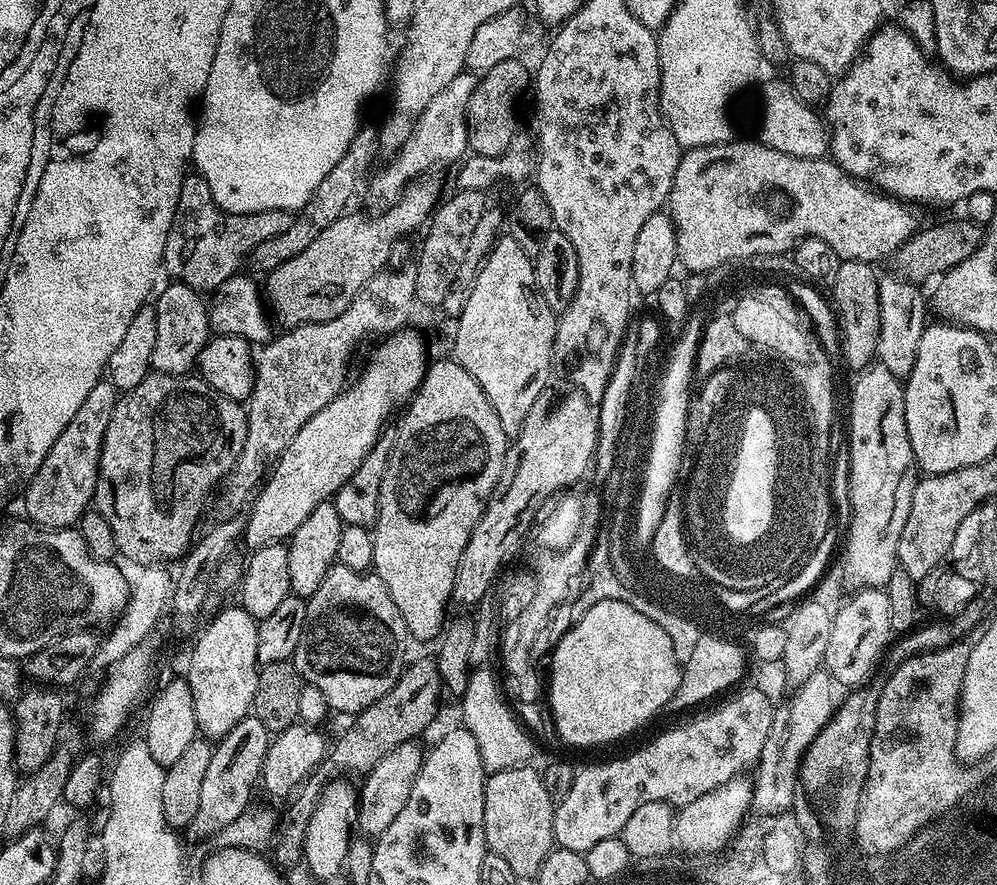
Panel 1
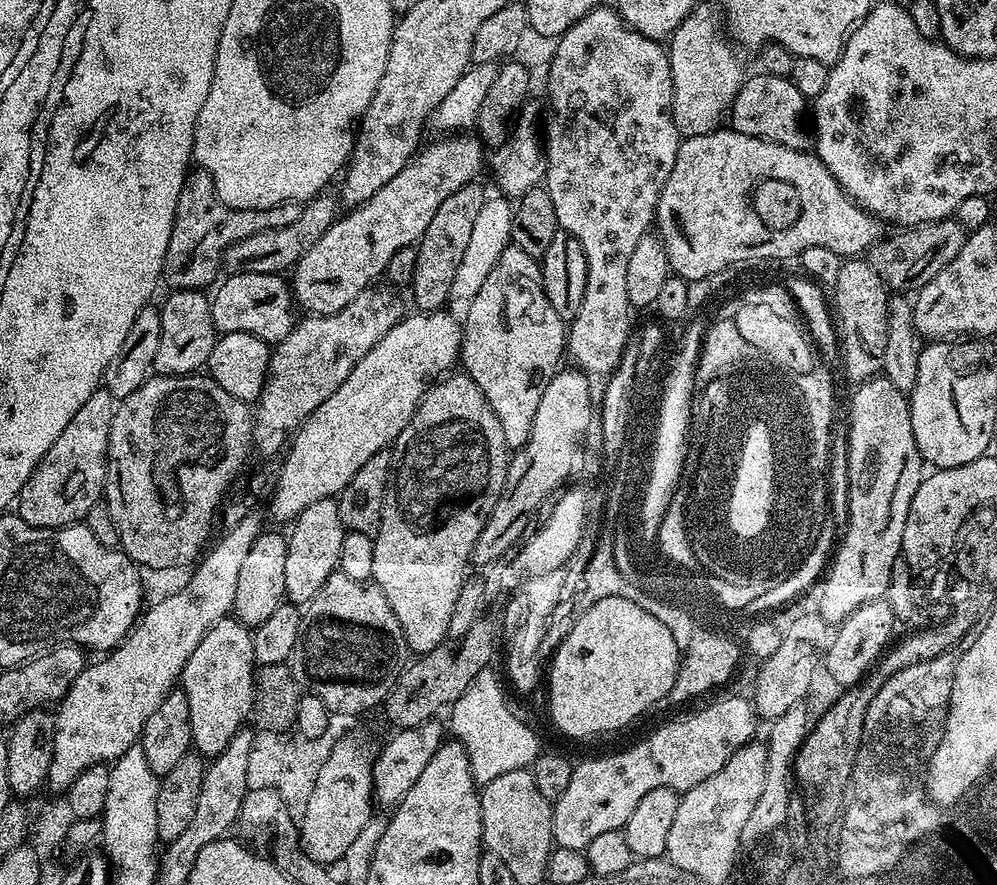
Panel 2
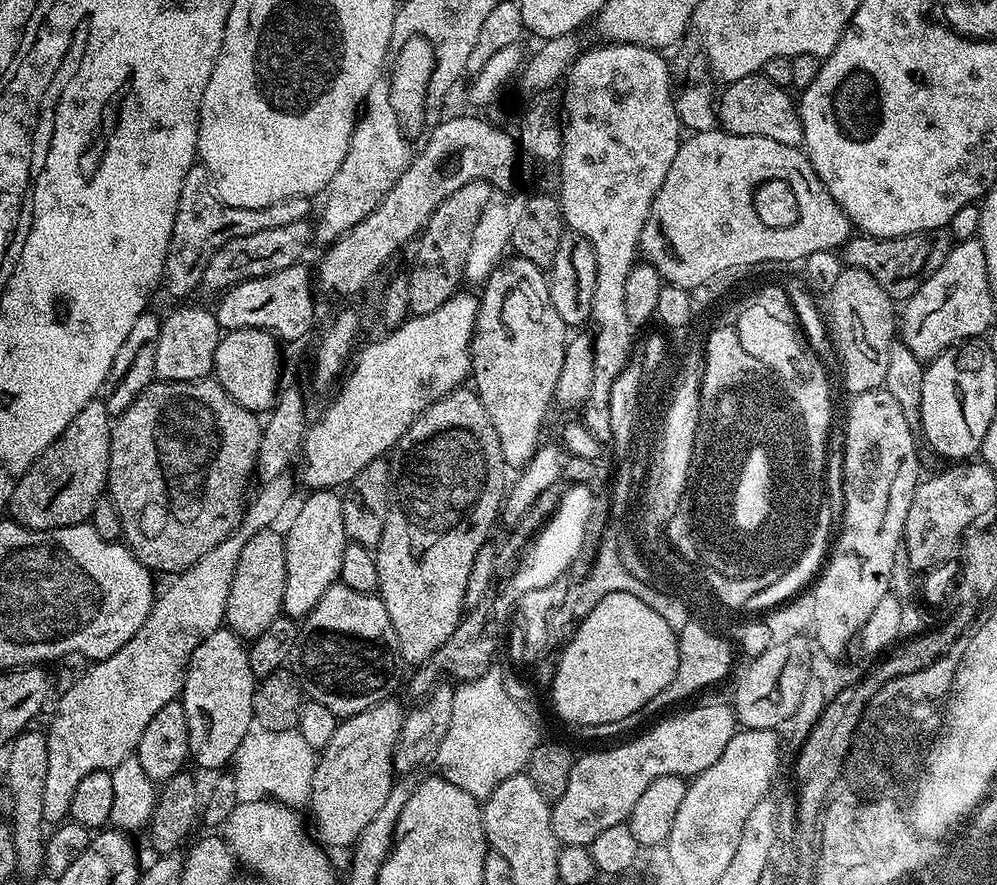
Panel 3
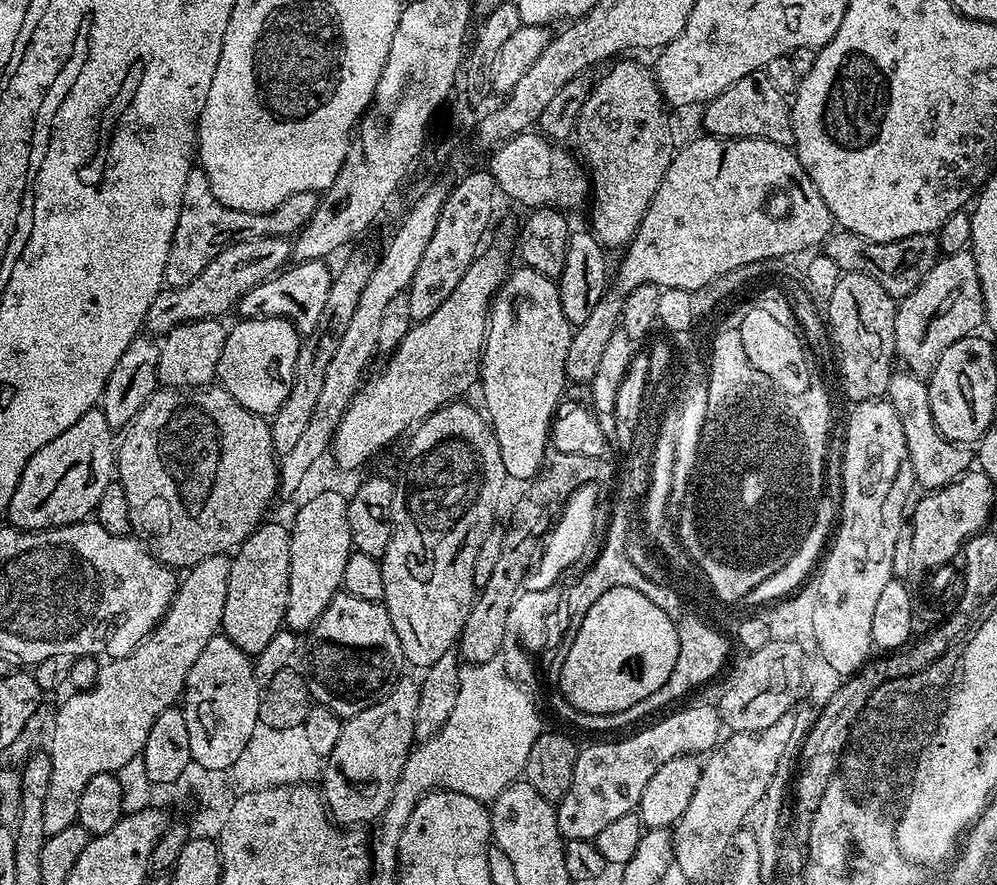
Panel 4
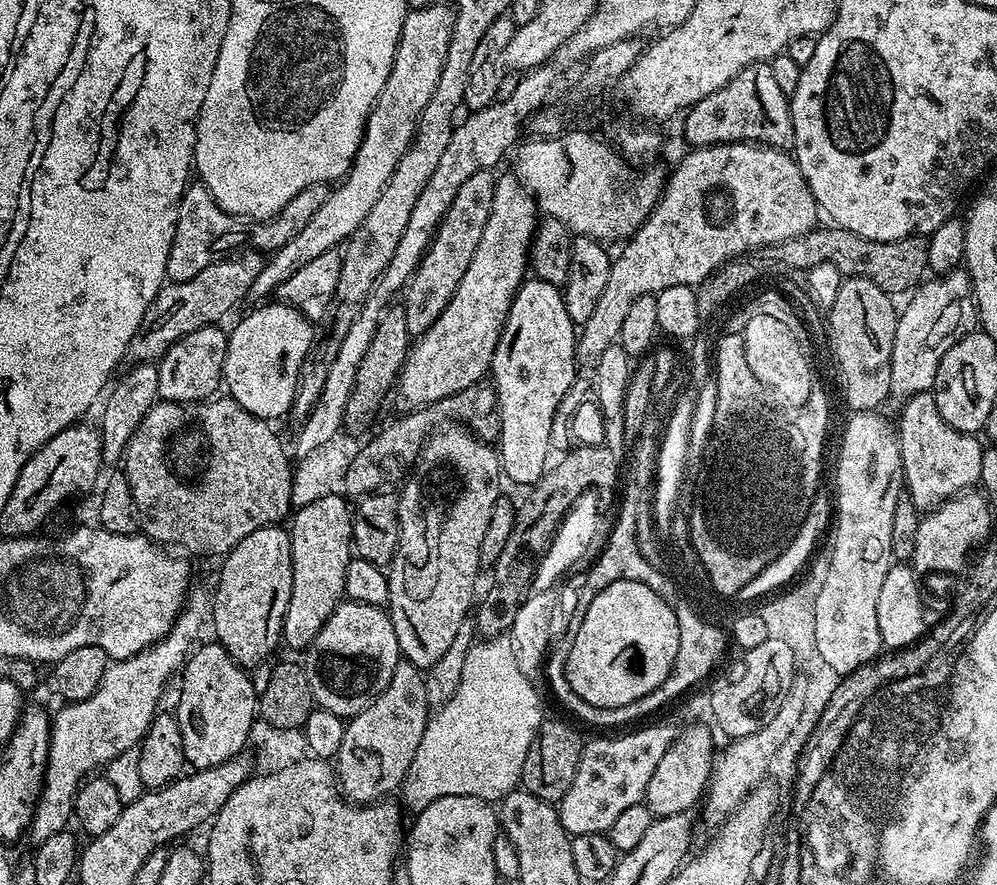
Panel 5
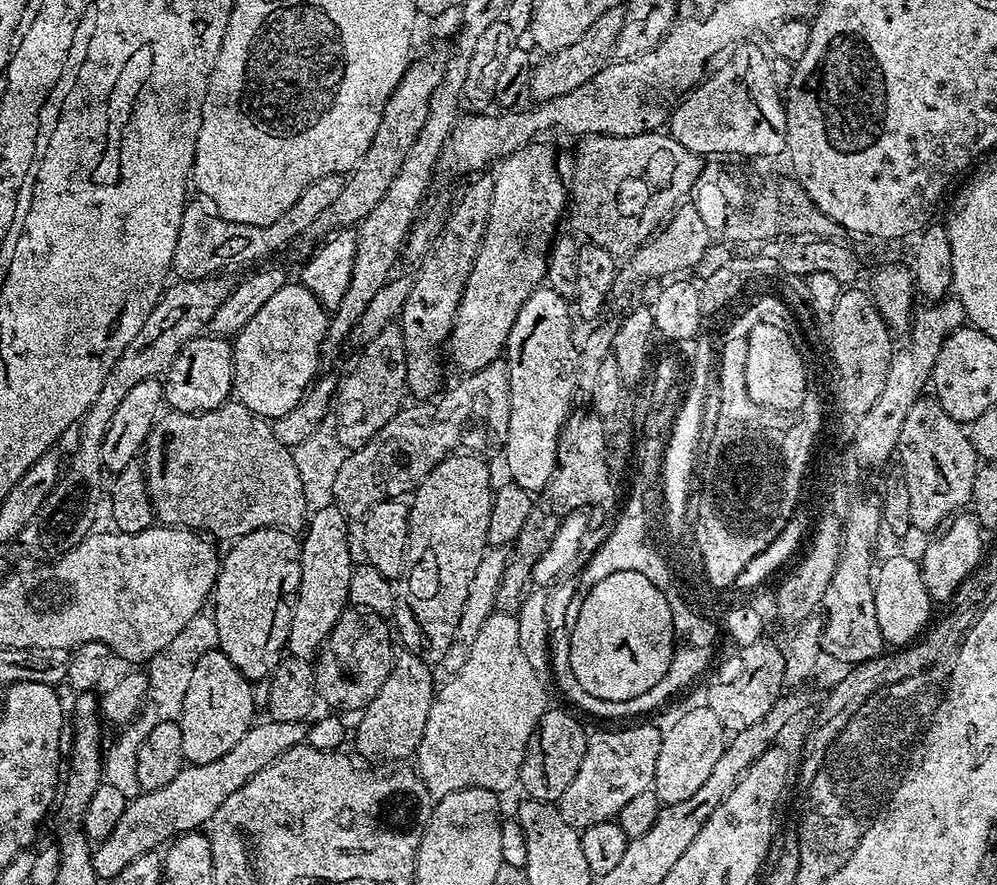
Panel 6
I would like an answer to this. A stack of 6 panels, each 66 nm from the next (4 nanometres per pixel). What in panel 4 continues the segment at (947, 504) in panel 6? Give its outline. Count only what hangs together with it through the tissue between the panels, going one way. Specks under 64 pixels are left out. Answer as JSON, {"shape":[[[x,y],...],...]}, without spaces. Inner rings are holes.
{"shape":[[[907,370],[893,371],[886,396],[891,400],[898,414],[898,422],[902,422],[904,427],[906,446],[912,463],[912,474],[919,487],[921,484],[924,490],[941,488],[952,480],[957,480],[963,472],[973,467],[973,449],[956,444],[953,440],[947,440],[938,430],[938,426],[934,426],[934,414],[930,414],[928,385],[921,377]]]}

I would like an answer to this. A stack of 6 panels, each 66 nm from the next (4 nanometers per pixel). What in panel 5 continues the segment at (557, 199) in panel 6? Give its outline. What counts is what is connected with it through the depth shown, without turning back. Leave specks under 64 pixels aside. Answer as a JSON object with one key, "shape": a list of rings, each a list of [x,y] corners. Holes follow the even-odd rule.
{"shape":[[[501,175],[496,181],[494,206],[486,230],[482,230],[482,242],[478,242],[478,250],[474,250],[474,258],[470,258],[470,267],[462,274],[454,298],[408,351],[398,379],[398,392],[409,409],[450,398],[466,390],[466,386],[481,383],[491,373],[494,350],[512,300],[530,268],[530,249],[538,227],[536,197],[512,176]]]}

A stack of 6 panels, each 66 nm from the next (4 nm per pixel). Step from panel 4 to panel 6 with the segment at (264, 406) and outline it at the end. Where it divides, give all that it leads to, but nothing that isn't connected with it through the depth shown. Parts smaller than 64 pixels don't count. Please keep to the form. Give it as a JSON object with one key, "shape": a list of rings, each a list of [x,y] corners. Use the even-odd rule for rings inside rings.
{"shape":[[[289,282],[278,290],[234,338],[234,396],[256,416],[269,421],[290,414],[310,385],[317,379],[316,367],[322,364],[320,344],[328,329],[330,316],[324,307],[299,282]]]}

